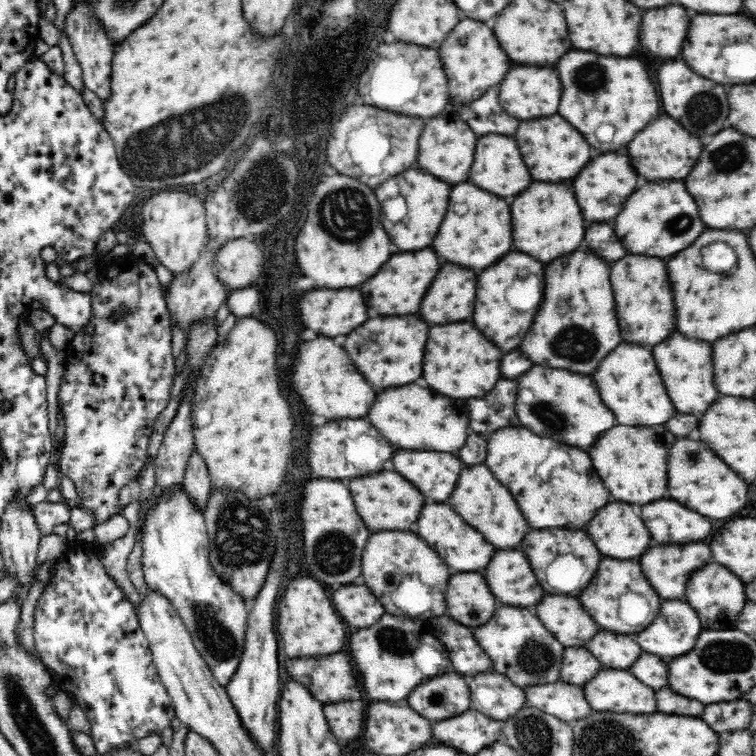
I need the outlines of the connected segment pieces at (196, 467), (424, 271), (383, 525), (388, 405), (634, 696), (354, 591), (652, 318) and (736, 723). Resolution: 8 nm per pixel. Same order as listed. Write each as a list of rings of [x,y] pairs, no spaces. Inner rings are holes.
[[[196,448],[189,454],[186,461],[183,483],[188,493],[191,494],[191,498],[198,503],[203,512],[203,508],[208,502],[212,483],[208,465],[206,465],[202,453]]]
[[[422,248],[414,252],[400,252],[394,254],[388,264],[384,264],[384,270],[376,274],[376,278],[362,284],[362,290],[368,298],[370,308],[376,308],[380,314],[412,314],[420,310],[420,304],[432,286],[434,278],[438,276],[442,268],[442,262],[438,254],[432,248]]]
[[[382,470],[378,474],[370,474],[366,478],[354,478],[350,482],[352,496],[358,504],[360,516],[368,524],[372,532],[382,532],[382,530],[410,530],[412,524],[418,520],[420,510],[426,504],[426,498],[422,492],[412,486],[402,474]]]
[[[406,384],[396,388],[386,388],[378,394],[372,410],[368,412],[370,422],[386,436],[394,446],[410,450],[436,450],[436,452],[454,452],[464,446],[468,440],[470,412],[468,400],[450,398],[438,394],[432,388],[422,388],[418,384]]]
[[[602,670],[584,686],[584,692],[594,711],[600,713],[650,714],[658,710],[656,692],[628,670]]]
[[[366,584],[342,586],[340,590],[336,590],[332,602],[334,600],[344,620],[358,628],[368,628],[386,614],[382,602],[370,592],[370,587]]]
[[[638,254],[624,256],[612,266],[612,286],[616,294],[616,310],[624,340],[654,346],[676,332],[674,290],[668,278],[668,262],[664,258]]]
[[[738,698],[733,702],[706,705],[700,718],[704,718],[716,732],[749,731],[752,723],[754,704],[746,698]]]

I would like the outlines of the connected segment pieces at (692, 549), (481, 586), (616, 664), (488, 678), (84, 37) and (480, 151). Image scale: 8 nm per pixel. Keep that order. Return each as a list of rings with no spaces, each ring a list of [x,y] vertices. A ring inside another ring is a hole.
[[[690,542],[690,544],[684,544],[684,546],[680,546],[680,544],[678,546],[656,544],[656,546],[650,546],[648,552],[642,556],[642,568],[644,568],[644,574],[648,576],[648,580],[652,582],[652,586],[658,590],[658,594],[662,598],[680,600],[680,598],[684,598],[686,584],[690,582],[694,572],[698,572],[700,568],[710,564],[712,558],[714,558],[712,550],[704,542]]]
[[[478,572],[454,574],[446,590],[446,602],[448,614],[464,626],[484,626],[498,606],[486,578]]]
[[[614,632],[596,634],[596,638],[592,638],[586,648],[610,668],[630,668],[642,654],[642,648],[630,636]]]
[[[488,672],[468,678],[472,708],[494,720],[506,721],[527,705],[525,689],[512,684],[506,676]]]
[[[73,5],[68,16],[66,35],[72,43],[77,61],[80,63],[85,88],[96,94],[101,101],[106,102],[112,94],[111,74],[112,60],[115,57],[115,43],[105,35],[100,23],[92,19],[91,9],[88,6]]]
[[[488,134],[481,135],[476,144],[476,152],[469,180],[484,190],[490,190],[500,196],[514,196],[524,192],[530,182],[530,170],[524,164],[524,156],[518,148],[515,135]]]

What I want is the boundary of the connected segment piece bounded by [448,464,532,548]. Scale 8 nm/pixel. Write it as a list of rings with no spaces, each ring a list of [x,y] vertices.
[[[484,464],[470,466],[470,468],[464,470],[464,474],[460,474],[460,482],[456,486],[456,492],[448,500],[448,504],[470,526],[480,530],[484,534],[484,538],[488,542],[492,542],[496,548],[514,548],[532,530],[530,524],[526,522],[526,518],[522,516],[522,512],[520,512],[514,496],[510,494],[510,490],[506,486],[502,486],[500,480],[496,480],[496,476]]]

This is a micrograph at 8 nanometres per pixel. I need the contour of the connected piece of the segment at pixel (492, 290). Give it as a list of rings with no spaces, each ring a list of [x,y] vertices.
[[[510,252],[500,262],[496,262],[494,266],[490,266],[488,270],[484,270],[480,274],[474,322],[482,330],[482,333],[488,334],[488,338],[492,338],[492,342],[496,342],[496,346],[500,346],[502,350],[516,349],[522,345],[524,337],[530,330],[530,324],[534,324],[534,318],[536,318],[536,312],[538,312],[536,306],[532,310],[528,310],[528,312],[518,312],[514,308],[514,304],[508,300],[506,294],[510,292],[512,286],[518,290],[520,282],[526,280],[526,278],[534,280],[532,276],[536,276],[536,280],[538,280],[534,290],[544,288],[544,278],[546,278],[544,272],[546,272],[546,264],[536,260],[534,256],[524,254],[524,252]]]

